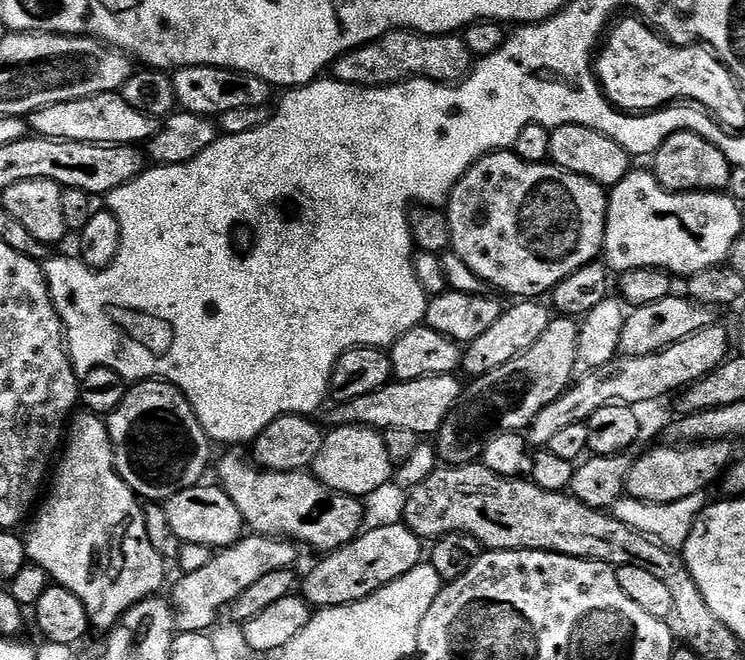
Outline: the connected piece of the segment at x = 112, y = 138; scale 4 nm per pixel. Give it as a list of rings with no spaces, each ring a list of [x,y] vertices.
[[[103,92],[94,94],[90,98],[78,98],[70,102],[58,102],[45,108],[39,108],[37,112],[28,113],[28,127],[35,135],[43,136],[45,140],[69,140],[70,142],[86,142],[87,144],[134,144],[143,145],[151,140],[152,135],[161,128],[162,124],[157,117],[142,114],[142,110],[134,110],[126,98],[122,98],[119,92]]]

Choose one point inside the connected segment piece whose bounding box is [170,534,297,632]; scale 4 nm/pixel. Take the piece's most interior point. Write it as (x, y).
(197, 599)

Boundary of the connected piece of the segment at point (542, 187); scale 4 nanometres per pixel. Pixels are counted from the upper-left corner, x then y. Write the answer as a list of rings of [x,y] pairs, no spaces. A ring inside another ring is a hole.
[[[501,150],[491,152],[489,156],[483,156],[477,164],[470,166],[470,170],[466,170],[466,174],[462,174],[462,178],[447,198],[446,211],[450,222],[451,251],[456,252],[458,258],[462,258],[462,262],[466,262],[466,266],[470,266],[470,270],[474,270],[474,274],[478,274],[478,278],[484,280],[485,285],[492,287],[493,284],[494,287],[516,296],[512,298],[540,298],[543,297],[543,292],[544,295],[551,293],[552,289],[558,286],[558,282],[570,278],[574,270],[582,270],[582,266],[597,263],[601,259],[608,213],[608,192],[601,184],[596,184],[590,178],[567,172],[564,168],[557,168],[551,162],[531,164],[523,160],[521,156],[517,156],[515,151]]]

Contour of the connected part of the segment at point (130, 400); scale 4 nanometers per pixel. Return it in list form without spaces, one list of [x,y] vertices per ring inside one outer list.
[[[167,380],[133,383],[119,406],[107,413],[106,423],[115,470],[145,501],[167,502],[183,488],[194,488],[205,479],[204,471],[209,471],[213,459],[208,435],[184,393]]]

